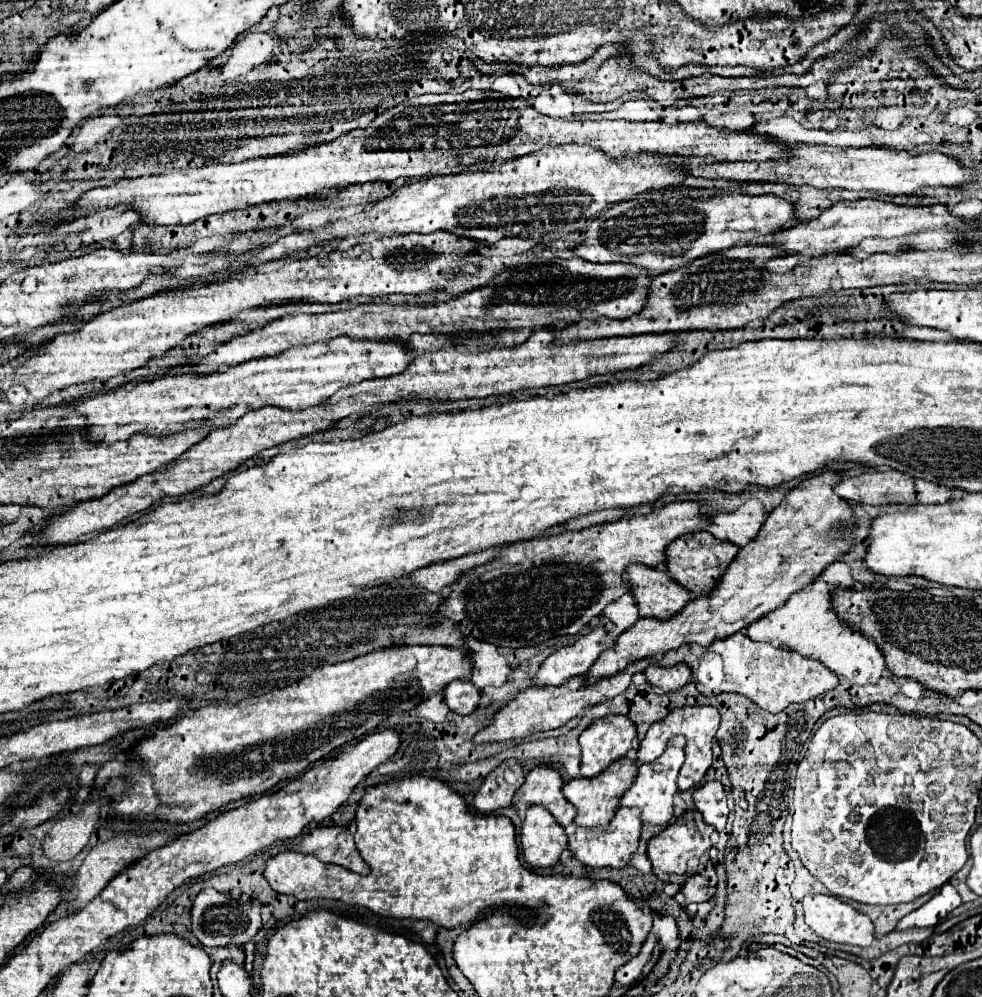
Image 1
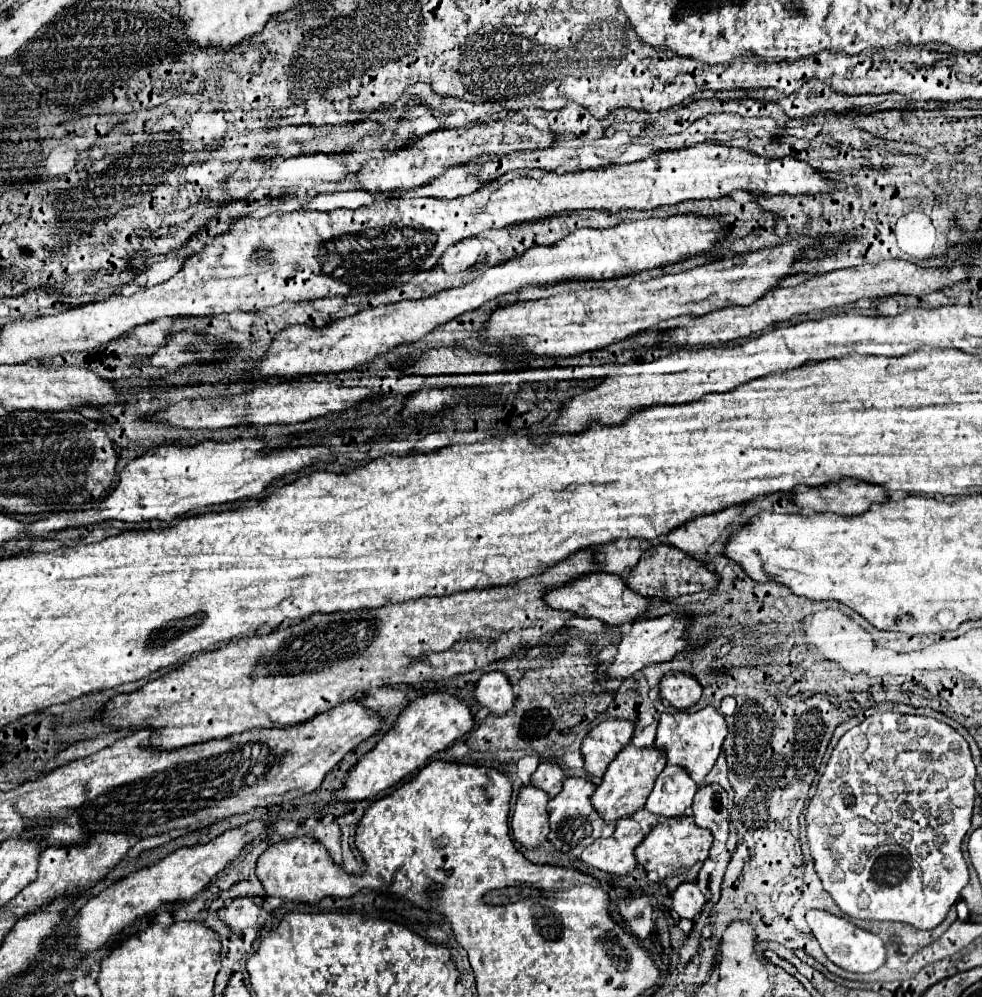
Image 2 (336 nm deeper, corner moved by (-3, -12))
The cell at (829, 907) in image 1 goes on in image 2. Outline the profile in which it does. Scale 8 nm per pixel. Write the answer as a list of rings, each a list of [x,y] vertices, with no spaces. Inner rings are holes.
[[[809,910],[807,912],[807,924],[809,924],[811,932],[815,934],[815,938],[819,940],[825,956],[833,964],[837,964],[839,968],[843,968],[847,972],[863,974],[863,972],[875,972],[877,968],[881,968],[885,964],[885,954],[887,954],[885,942],[879,936],[851,924],[847,918],[833,916],[831,912],[823,912],[823,910]]]

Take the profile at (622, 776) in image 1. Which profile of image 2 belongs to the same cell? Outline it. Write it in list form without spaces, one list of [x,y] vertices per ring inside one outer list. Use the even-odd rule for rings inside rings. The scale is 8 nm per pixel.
[[[633,744],[625,746],[617,758],[609,764],[607,772],[603,774],[603,782],[597,786],[591,802],[593,802],[593,808],[601,814],[601,818],[607,822],[607,824],[613,824],[617,822],[619,818],[627,818],[631,816],[633,812],[641,810],[647,802],[647,796],[651,794],[653,790],[653,784],[655,784],[655,778],[659,776],[659,772],[665,768],[665,758],[667,754],[663,754],[663,750],[659,750],[657,746],[649,746],[649,748],[637,748]]]

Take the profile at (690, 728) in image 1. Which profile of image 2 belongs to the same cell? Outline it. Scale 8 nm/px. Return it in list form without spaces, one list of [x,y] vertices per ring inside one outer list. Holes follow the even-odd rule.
[[[705,706],[703,710],[693,712],[693,714],[687,714],[687,712],[673,712],[673,714],[665,712],[665,714],[661,714],[655,746],[665,748],[667,764],[683,766],[691,774],[691,778],[697,784],[701,784],[703,778],[711,772],[711,768],[715,764],[725,736],[727,736],[727,724],[725,724],[723,714],[713,706]]]

